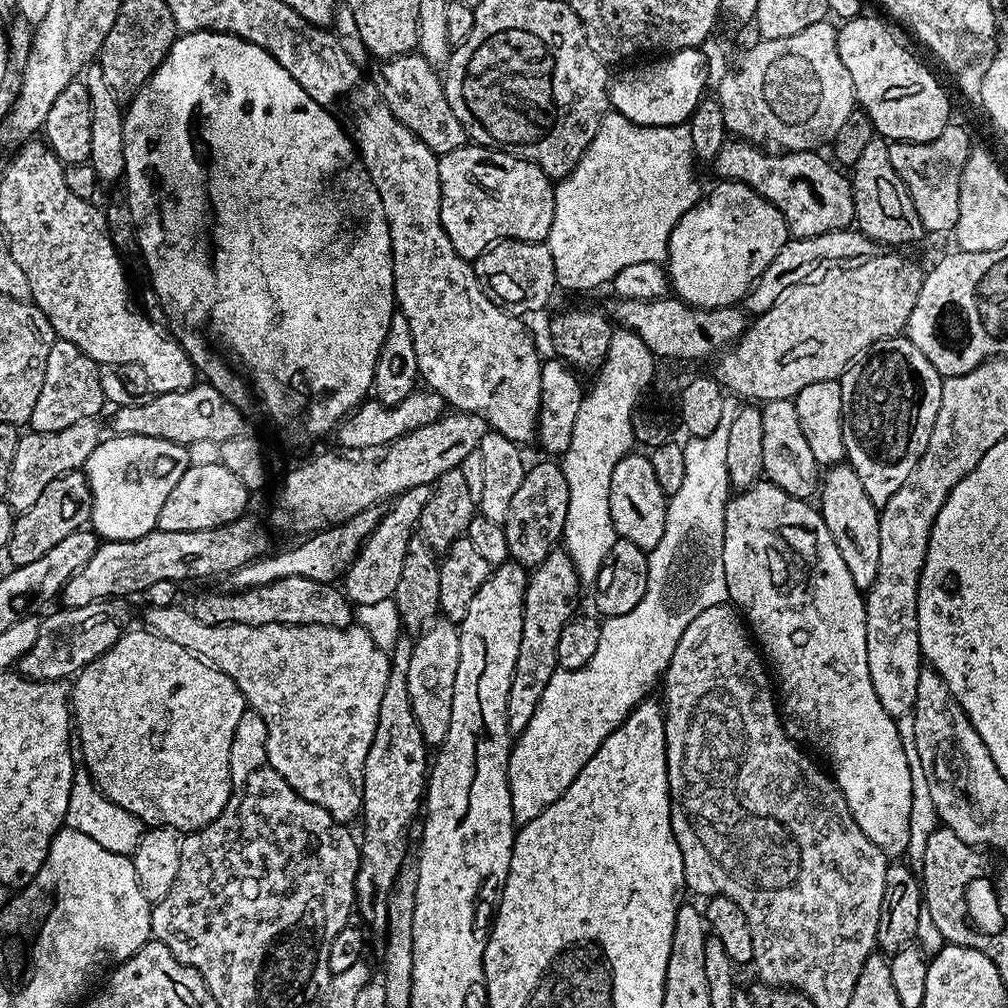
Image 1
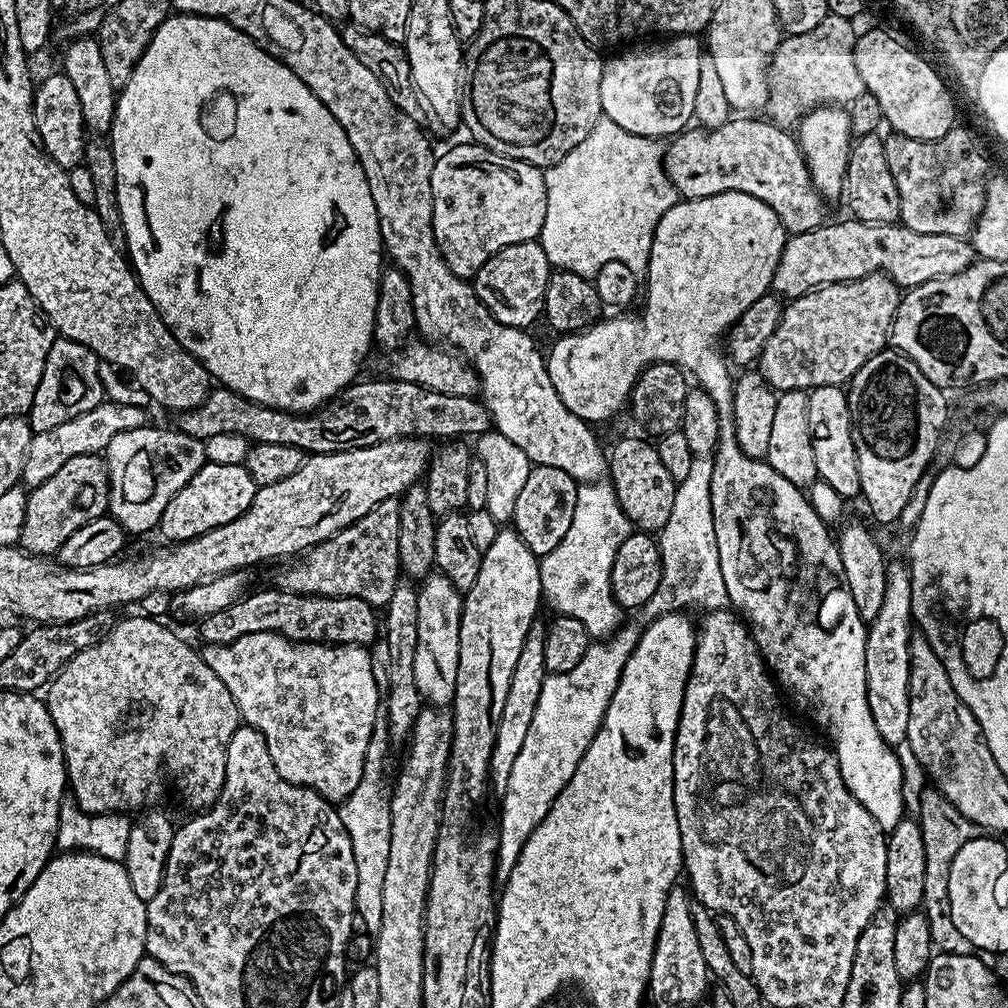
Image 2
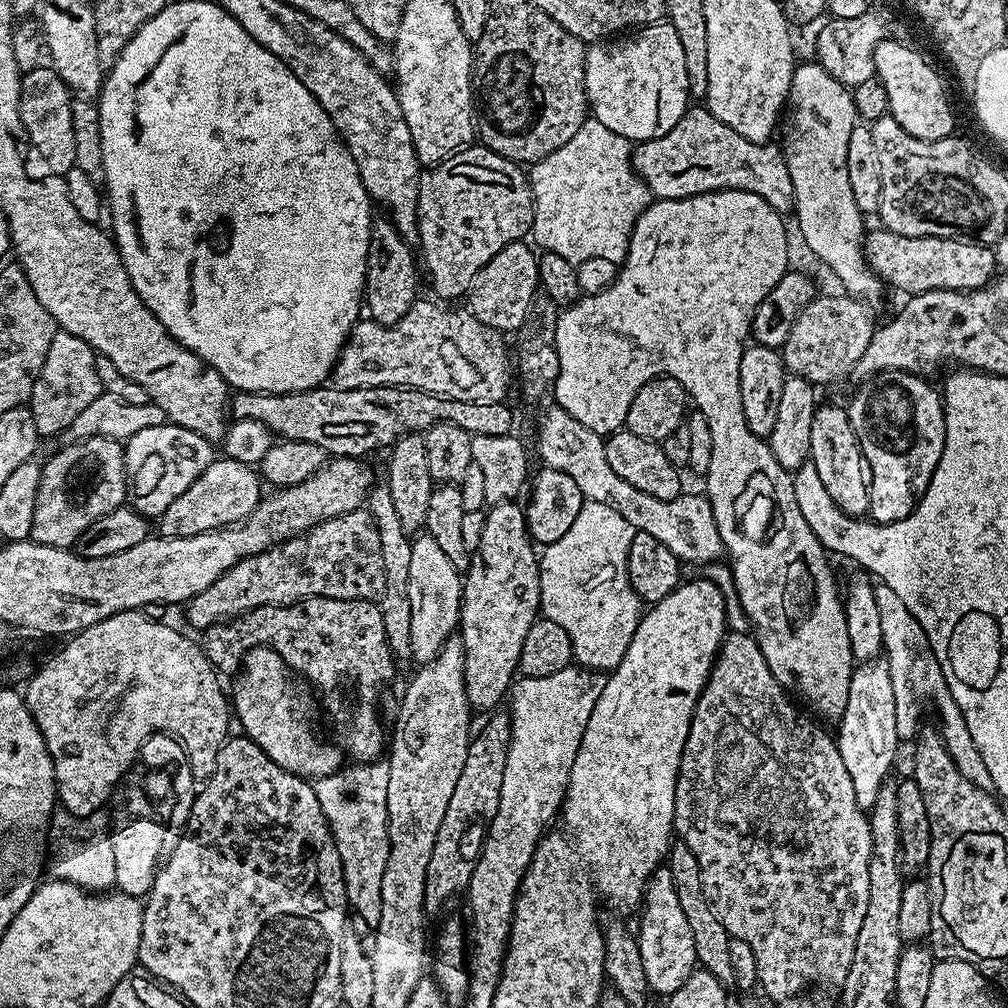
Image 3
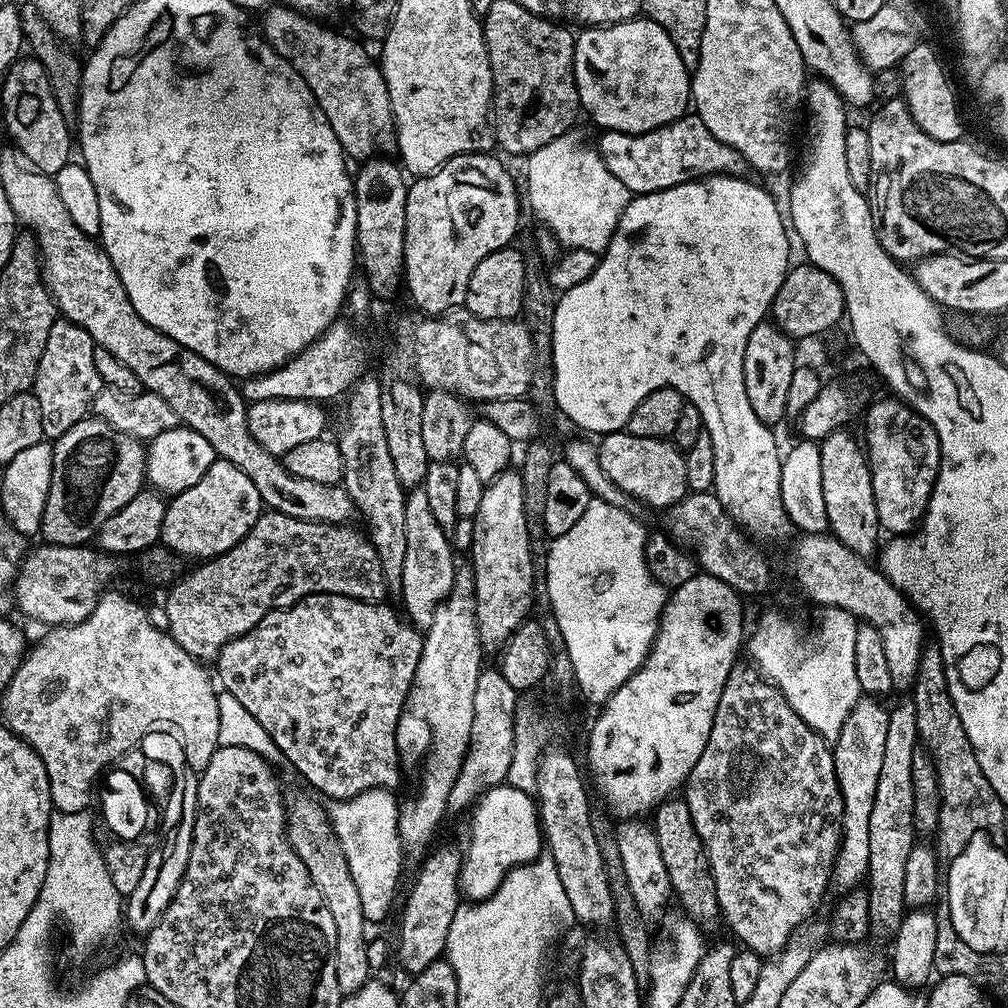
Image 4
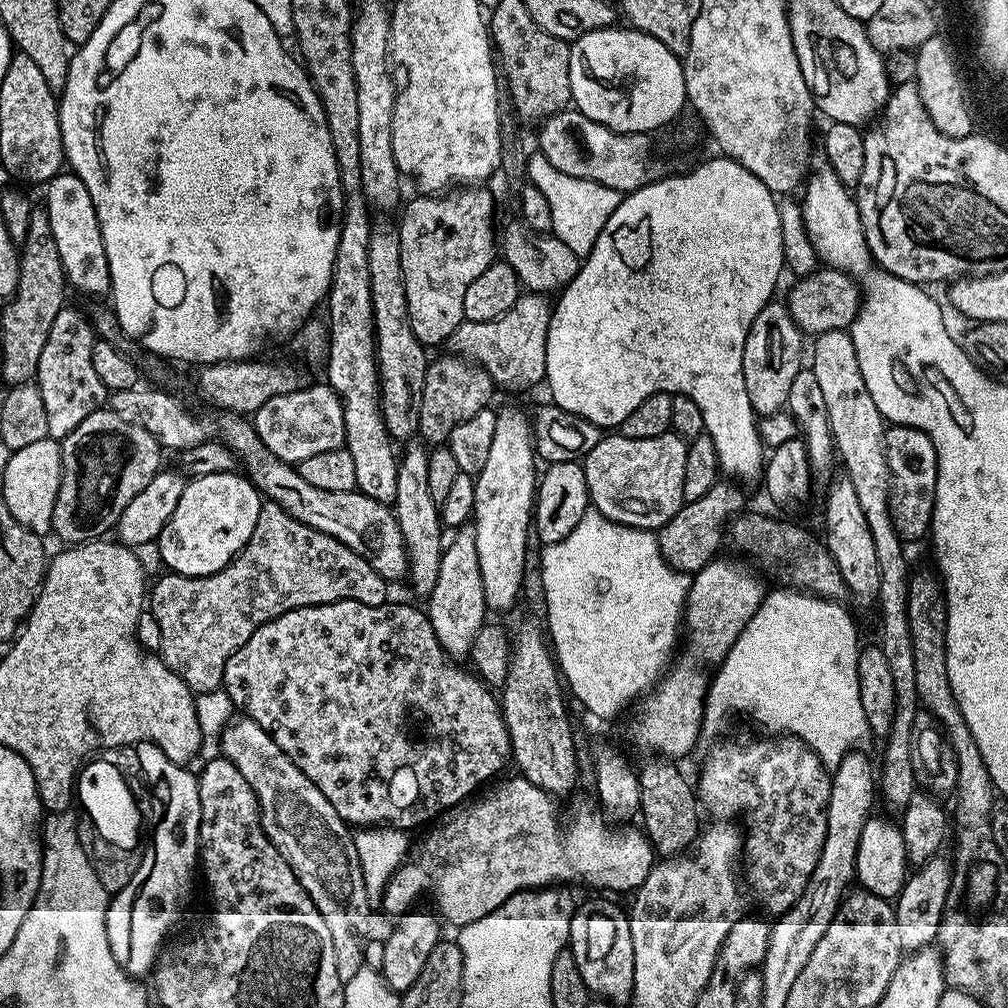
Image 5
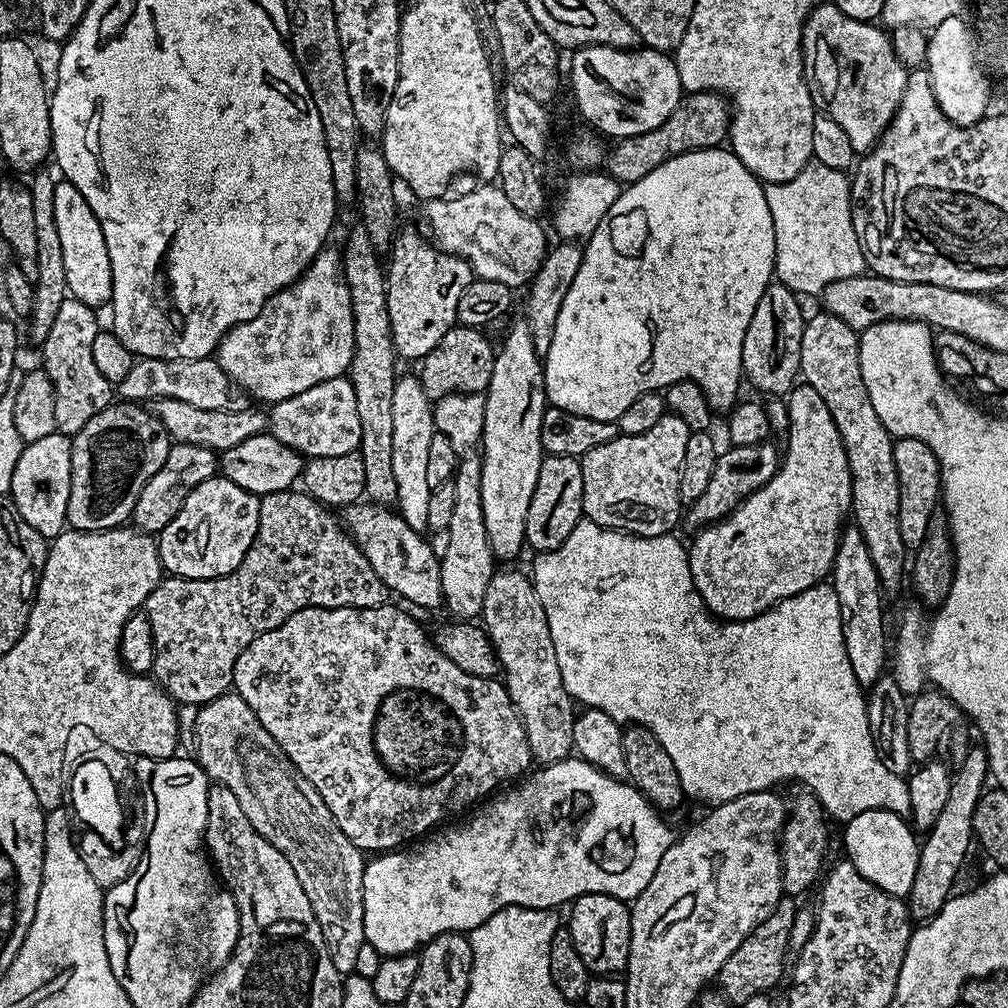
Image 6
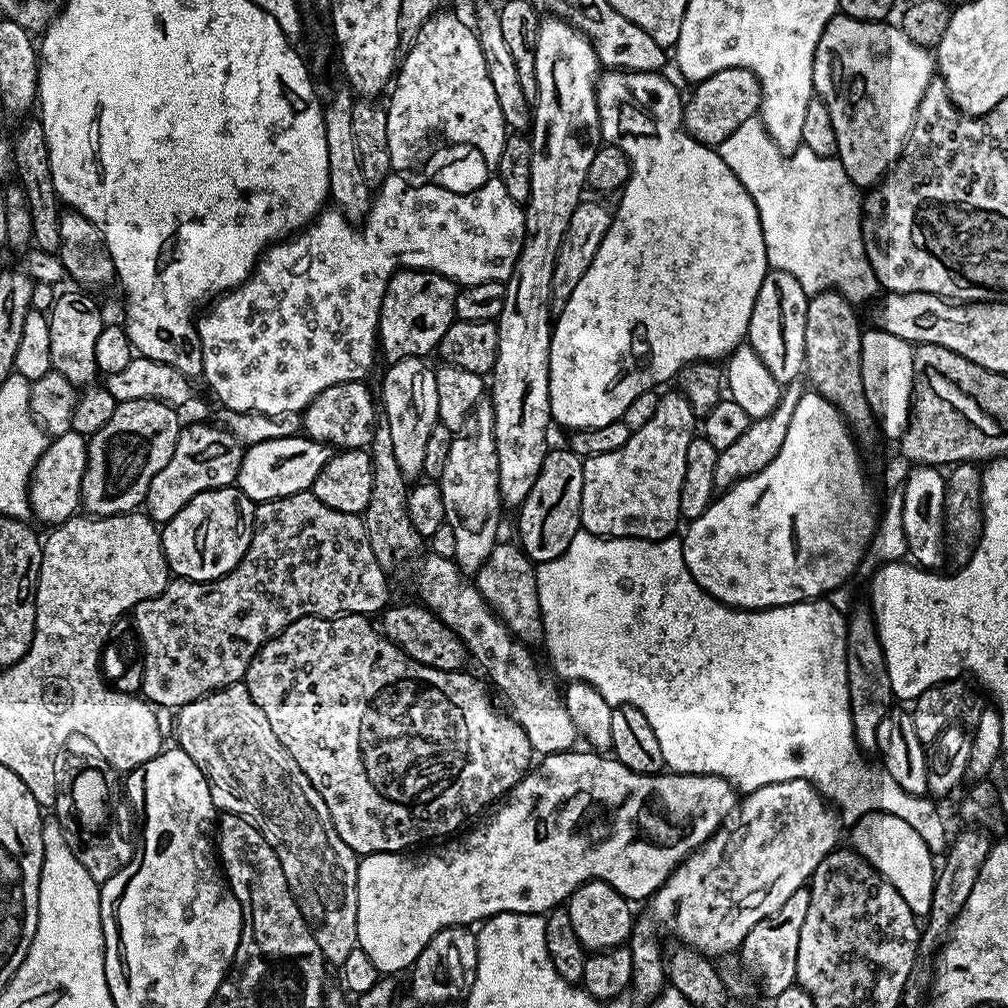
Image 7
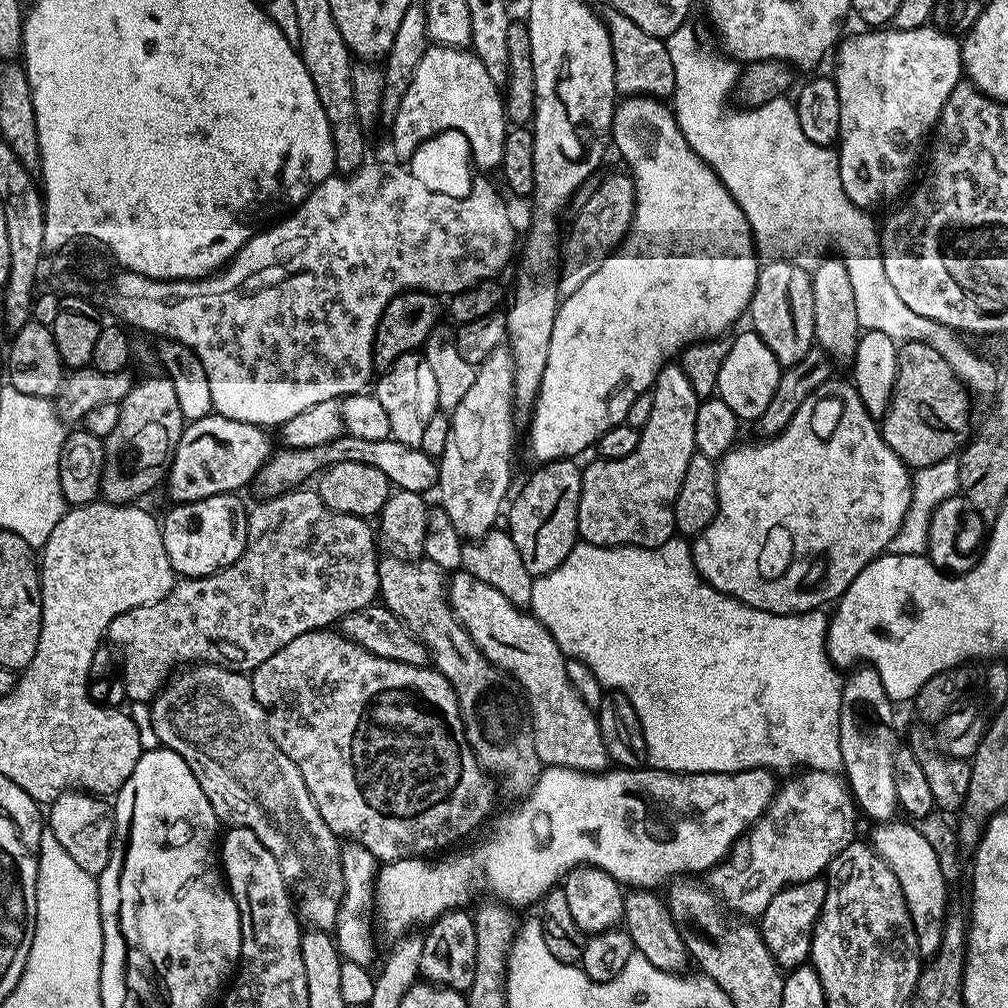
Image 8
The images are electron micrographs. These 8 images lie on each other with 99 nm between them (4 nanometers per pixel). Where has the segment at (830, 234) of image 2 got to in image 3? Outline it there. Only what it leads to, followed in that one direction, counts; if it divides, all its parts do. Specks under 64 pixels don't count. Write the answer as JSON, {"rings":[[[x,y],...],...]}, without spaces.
{"rings":[[[876,226],[864,237],[864,258],[869,268],[888,284],[908,296],[917,296],[930,290],[954,290],[955,292],[972,292],[976,288],[985,288],[997,275],[996,253],[987,243],[977,242],[972,238],[954,236],[903,236],[894,234],[889,228]]]}

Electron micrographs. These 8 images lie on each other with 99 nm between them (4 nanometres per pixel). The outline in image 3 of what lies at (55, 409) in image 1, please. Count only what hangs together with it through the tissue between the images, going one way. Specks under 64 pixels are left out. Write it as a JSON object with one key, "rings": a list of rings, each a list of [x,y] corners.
{"rings":[[[58,330],[50,342],[50,350],[46,350],[46,362],[34,382],[34,390],[30,407],[34,426],[42,438],[59,437],[60,433],[98,398],[102,391],[98,370],[96,369],[97,353],[82,338],[69,332]]]}

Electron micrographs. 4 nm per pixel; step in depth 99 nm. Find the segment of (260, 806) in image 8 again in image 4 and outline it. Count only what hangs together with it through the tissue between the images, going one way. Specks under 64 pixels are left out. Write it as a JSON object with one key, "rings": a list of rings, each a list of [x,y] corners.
{"rings":[[[296,796],[290,800],[290,807],[286,812],[286,835],[288,844],[298,854],[310,878],[318,886],[326,910],[330,910],[334,918],[336,931],[334,974],[338,978],[338,990],[341,994],[355,994],[362,990],[362,986],[374,972],[366,954],[368,945],[366,935],[364,936],[366,921],[361,899],[358,898],[358,887],[354,886],[354,880],[350,876],[342,844],[331,828],[325,805],[323,803],[320,805],[321,801],[316,800],[311,800],[308,796]]]}

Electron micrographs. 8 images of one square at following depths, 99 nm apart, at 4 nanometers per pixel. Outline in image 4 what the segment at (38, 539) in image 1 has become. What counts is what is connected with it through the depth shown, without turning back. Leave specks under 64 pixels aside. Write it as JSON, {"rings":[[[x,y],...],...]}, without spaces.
{"rings":[[[85,418],[70,426],[52,444],[50,494],[46,494],[39,535],[45,536],[43,539],[50,544],[87,545],[102,522],[110,514],[118,514],[145,487],[145,455],[146,448],[141,441],[101,420]]]}

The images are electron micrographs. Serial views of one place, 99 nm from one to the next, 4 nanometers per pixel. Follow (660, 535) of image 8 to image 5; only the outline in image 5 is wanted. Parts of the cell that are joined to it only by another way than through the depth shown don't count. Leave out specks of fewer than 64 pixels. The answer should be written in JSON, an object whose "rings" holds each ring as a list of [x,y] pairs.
{"rings":[[[675,432],[658,434],[658,438],[626,438],[619,434],[601,435],[598,446],[590,450],[582,461],[591,507],[619,524],[631,528],[658,530],[686,503],[682,494],[682,477],[686,475],[687,443]]]}

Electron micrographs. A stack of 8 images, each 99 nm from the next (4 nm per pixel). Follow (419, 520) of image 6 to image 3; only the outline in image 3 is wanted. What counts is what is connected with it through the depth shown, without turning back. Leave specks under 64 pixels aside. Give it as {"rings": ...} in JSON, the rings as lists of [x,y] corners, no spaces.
{"rings":[[[427,534],[412,540],[410,550],[410,646],[412,660],[423,666],[430,663],[442,646],[457,631],[460,622],[460,602],[464,599],[462,574],[446,558],[438,542]]]}

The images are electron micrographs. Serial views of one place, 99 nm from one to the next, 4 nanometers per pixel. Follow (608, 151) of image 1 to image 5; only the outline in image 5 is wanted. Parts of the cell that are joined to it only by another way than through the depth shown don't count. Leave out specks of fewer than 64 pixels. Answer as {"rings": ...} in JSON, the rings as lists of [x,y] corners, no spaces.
{"rings":[[[538,150],[533,151],[528,157],[526,178],[529,183],[538,186],[538,190],[546,194],[546,202],[550,202],[550,214],[554,218],[554,235],[566,242],[566,246],[570,246],[570,250],[574,250],[576,256],[588,256],[594,242],[598,242],[598,234],[602,234],[602,226],[606,226],[610,214],[618,210],[622,199],[621,192],[593,180],[574,178],[570,174],[562,174],[562,170],[554,170],[554,166],[550,166],[550,162],[546,162],[546,158]]]}

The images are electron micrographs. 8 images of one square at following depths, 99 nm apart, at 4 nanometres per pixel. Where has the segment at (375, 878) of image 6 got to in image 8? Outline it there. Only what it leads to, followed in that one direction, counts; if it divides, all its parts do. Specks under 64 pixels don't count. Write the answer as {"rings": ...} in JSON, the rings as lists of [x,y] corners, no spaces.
{"rings":[[[645,766],[643,768],[621,768],[613,767],[611,770],[603,772],[579,772],[569,768],[545,767],[540,775],[536,777],[534,783],[527,789],[528,797],[524,804],[517,808],[512,808],[509,812],[504,812],[500,817],[495,817],[496,825],[492,828],[492,833],[477,846],[473,852],[468,852],[465,856],[460,856],[457,860],[436,860],[440,858],[413,858],[410,860],[389,860],[377,871],[374,877],[374,916],[392,938],[400,938],[405,934],[419,929],[419,924],[423,926],[431,925],[433,920],[439,916],[444,916],[448,912],[454,912],[468,906],[475,892],[489,892],[489,897],[495,898],[499,903],[507,904],[513,909],[521,910],[527,904],[543,901],[544,895],[551,888],[557,887],[564,877],[575,868],[582,868],[585,864],[593,864],[595,868],[606,870],[618,881],[621,886],[631,886],[632,888],[647,888],[649,890],[659,889],[667,885],[673,878],[679,877],[680,872],[685,868],[685,873],[701,874],[707,873],[713,866],[719,864],[729,852],[732,845],[751,828],[753,822],[764,815],[768,809],[768,804],[775,798],[778,791],[778,780],[775,780],[773,773],[767,768],[747,768],[741,772],[665,772],[662,768]]]}

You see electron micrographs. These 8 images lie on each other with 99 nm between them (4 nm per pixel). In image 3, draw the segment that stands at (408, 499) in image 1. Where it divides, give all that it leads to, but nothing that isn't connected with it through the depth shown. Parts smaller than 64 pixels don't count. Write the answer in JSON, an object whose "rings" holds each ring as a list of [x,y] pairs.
{"rings":[[[361,506],[352,512],[324,520],[310,531],[301,532],[299,536],[285,540],[283,544],[275,544],[273,548],[267,548],[250,558],[242,558],[242,562],[230,566],[230,570],[226,570],[222,578],[214,582],[214,586],[206,586],[202,594],[189,600],[186,611],[189,622],[196,630],[203,630],[267,604],[296,604],[310,596],[376,602],[383,594],[385,586],[386,570],[382,566],[382,542],[378,526],[368,513],[367,507]]]}

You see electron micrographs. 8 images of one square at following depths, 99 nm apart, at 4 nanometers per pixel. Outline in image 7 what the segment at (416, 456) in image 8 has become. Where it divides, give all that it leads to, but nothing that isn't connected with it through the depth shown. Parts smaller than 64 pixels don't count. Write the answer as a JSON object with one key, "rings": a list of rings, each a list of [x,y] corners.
{"rings":[[[303,434],[274,438],[274,442],[258,442],[245,447],[242,466],[238,466],[235,487],[254,502],[286,498],[311,489],[314,478],[322,474],[322,466],[334,454],[329,445],[311,440]]]}

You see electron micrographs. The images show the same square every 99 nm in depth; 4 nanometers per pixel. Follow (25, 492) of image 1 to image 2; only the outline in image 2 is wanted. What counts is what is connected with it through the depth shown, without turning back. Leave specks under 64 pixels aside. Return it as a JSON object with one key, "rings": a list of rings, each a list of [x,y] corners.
{"rings":[[[105,402],[94,406],[94,410],[86,414],[78,414],[78,418],[70,418],[70,422],[62,422],[62,426],[53,426],[50,430],[35,433],[30,442],[30,450],[26,450],[23,487],[31,490],[42,486],[42,482],[58,474],[58,469],[66,462],[70,462],[70,458],[78,458],[82,454],[95,456],[103,453],[108,447],[110,438],[114,438],[119,432],[145,427],[144,415],[146,415],[145,409],[138,406],[122,406]]]}

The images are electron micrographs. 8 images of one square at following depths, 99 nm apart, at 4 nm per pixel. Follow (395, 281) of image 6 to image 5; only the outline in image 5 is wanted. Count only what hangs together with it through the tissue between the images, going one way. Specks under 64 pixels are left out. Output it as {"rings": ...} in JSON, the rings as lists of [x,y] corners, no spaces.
{"rings":[[[464,186],[447,194],[420,194],[417,200],[403,205],[404,217],[398,220],[398,227],[408,321],[425,346],[440,344],[443,340],[445,343],[452,331],[464,323],[466,286],[470,286],[470,282],[474,282],[474,278],[497,259],[498,240],[495,235],[492,237],[492,196],[484,188],[487,187]]]}

